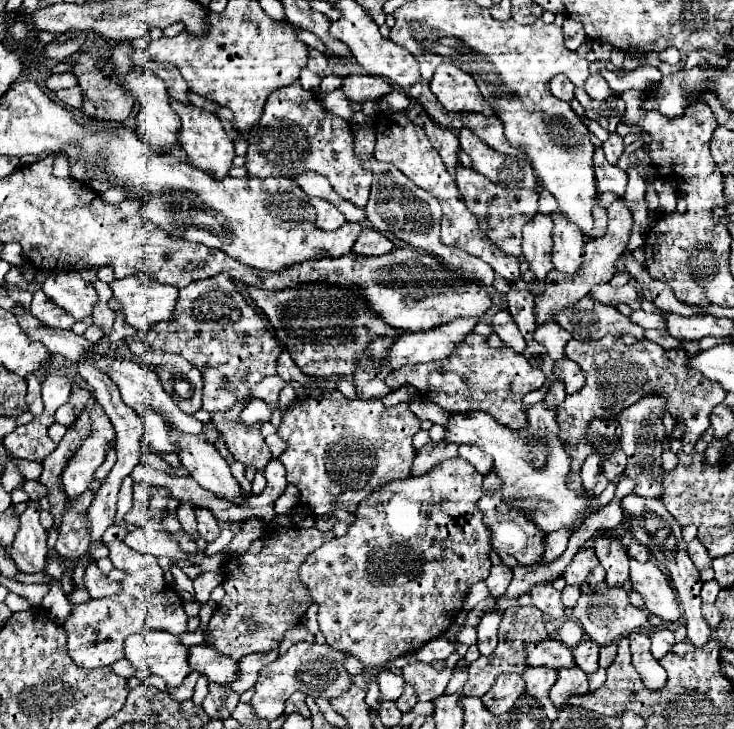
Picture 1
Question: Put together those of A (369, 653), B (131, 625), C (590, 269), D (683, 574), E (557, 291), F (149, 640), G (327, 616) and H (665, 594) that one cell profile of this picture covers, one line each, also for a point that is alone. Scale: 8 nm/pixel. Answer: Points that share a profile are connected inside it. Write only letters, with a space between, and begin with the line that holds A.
A G
B
C E
D
F
H

